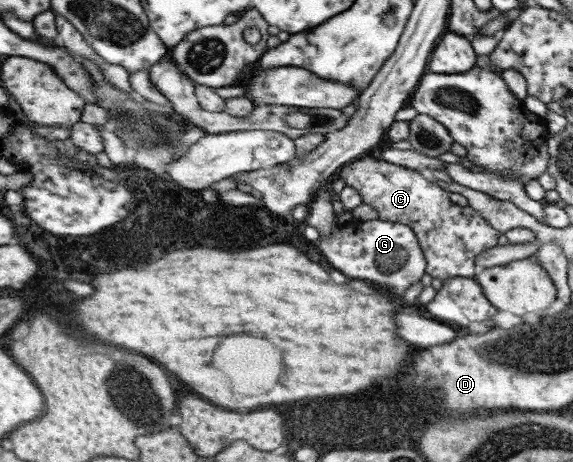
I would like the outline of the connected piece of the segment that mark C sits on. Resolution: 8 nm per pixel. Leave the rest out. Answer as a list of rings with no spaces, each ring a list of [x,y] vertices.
[[[373,152],[364,154],[346,166],[342,166],[335,176],[341,178],[346,186],[357,191],[361,197],[361,203],[366,203],[375,209],[378,219],[382,221],[398,222],[408,225],[417,237],[420,249],[426,260],[425,273],[428,277],[450,279],[452,277],[474,278],[474,258],[485,249],[493,248],[498,241],[500,233],[492,229],[474,209],[468,205],[462,207],[454,205],[449,200],[449,192],[442,189],[437,181],[427,181],[417,170],[406,169],[400,165],[394,165],[382,159],[377,159]]]

